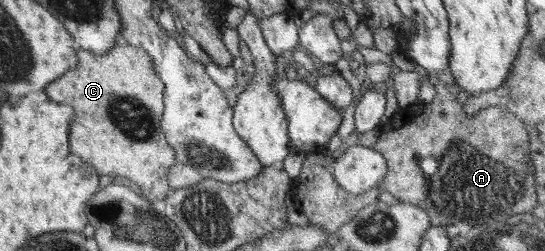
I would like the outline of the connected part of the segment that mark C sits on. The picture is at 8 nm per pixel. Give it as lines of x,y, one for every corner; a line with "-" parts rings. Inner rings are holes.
123,41
116,43
116,45
107,52
107,55
95,55
93,52
77,48
77,57
79,58
77,70
69,70
68,72
65,72
59,79
51,82
43,91
43,93
47,95
49,101
59,104
67,103
67,105
75,109
75,123
70,125
69,132
69,143
71,143
70,150
73,151
75,155
79,155
79,151
81,151
81,159
84,159
87,163
94,166
102,178
108,178
108,180
110,180
116,175
119,175
119,177
127,177
127,179
130,179
130,181
133,181
135,185
140,187
143,192
142,194
147,200
152,202
155,201
155,199
165,199
169,192
172,191
169,185
167,172
173,164
177,163
177,161
175,150
167,141
162,128
161,118
165,109
163,102
164,83
155,71
152,57
145,50
140,50
139,48
124,43

